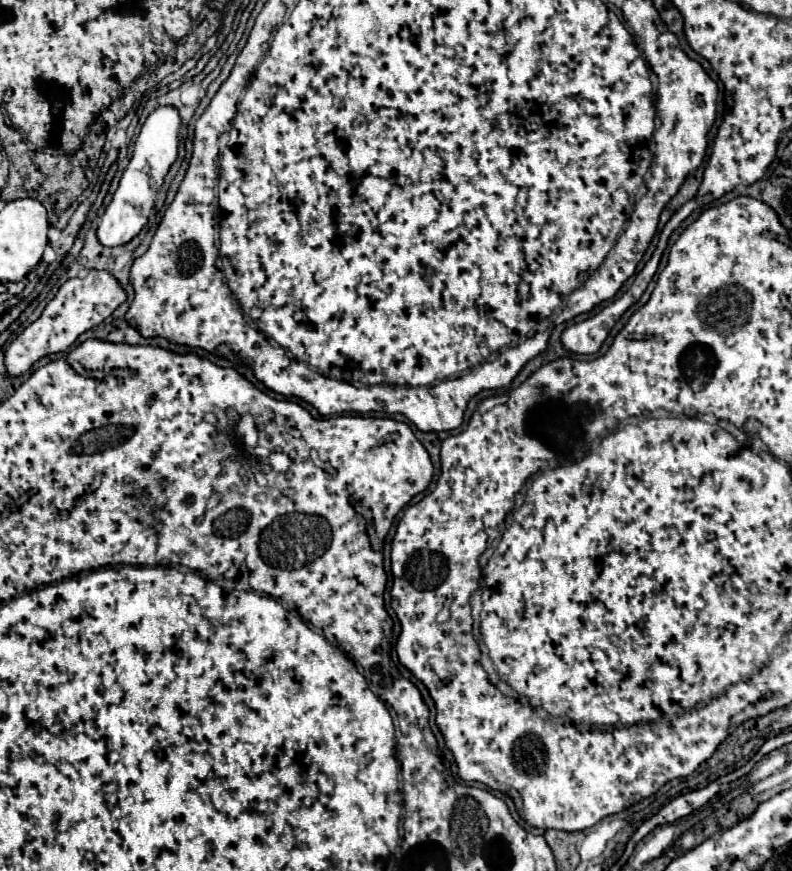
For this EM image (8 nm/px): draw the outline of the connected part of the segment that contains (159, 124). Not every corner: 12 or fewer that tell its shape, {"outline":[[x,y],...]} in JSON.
{"outline":[[179,114],[145,120],[97,238],[113,248],[147,224],[177,160]]}

